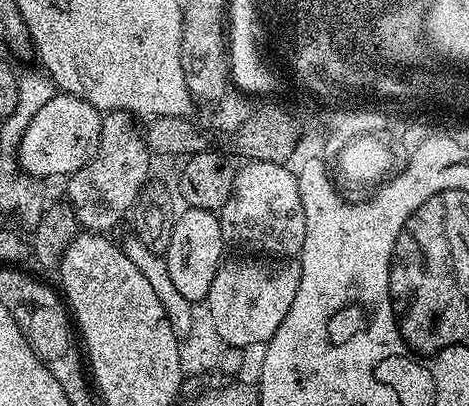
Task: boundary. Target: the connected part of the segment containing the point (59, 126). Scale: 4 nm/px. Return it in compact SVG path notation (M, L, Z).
M56 93L52 101L32 117L32 125L24 129L24 137L18 146L21 166L34 177L73 175L94 155L103 118L103 112L97 111L88 101L75 95Z

